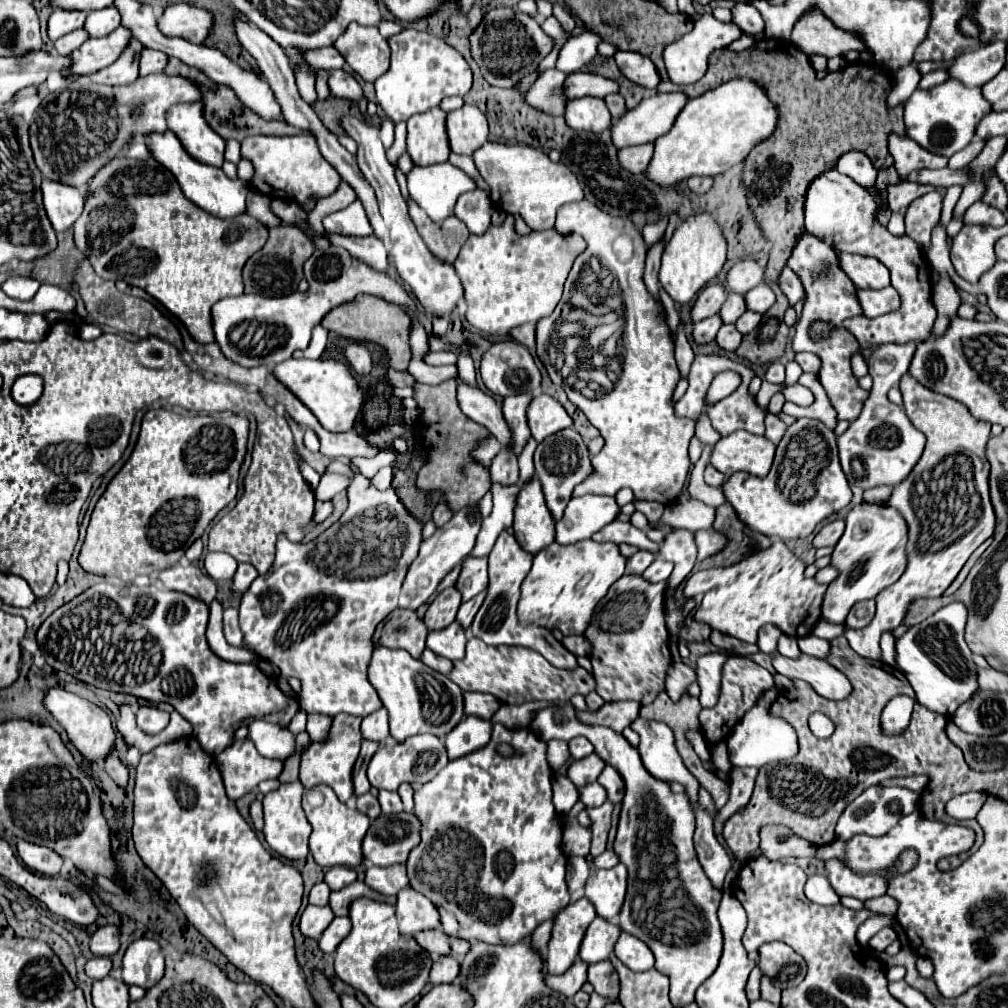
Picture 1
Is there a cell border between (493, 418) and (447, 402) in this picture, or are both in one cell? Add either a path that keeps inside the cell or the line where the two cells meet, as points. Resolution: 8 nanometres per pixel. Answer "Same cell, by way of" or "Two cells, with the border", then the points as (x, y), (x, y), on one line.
Two cells, with the border (457, 378), (457, 397), (461, 411), (467, 417), (473, 419), (474, 422), (485, 426), (492, 433), (492, 436)

